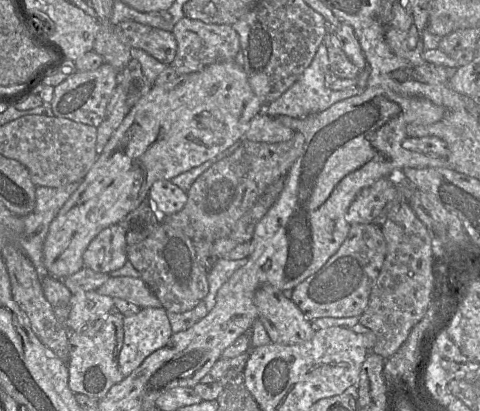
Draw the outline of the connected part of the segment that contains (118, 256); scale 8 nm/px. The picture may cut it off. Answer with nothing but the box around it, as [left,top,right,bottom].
[83,224,128,273]

